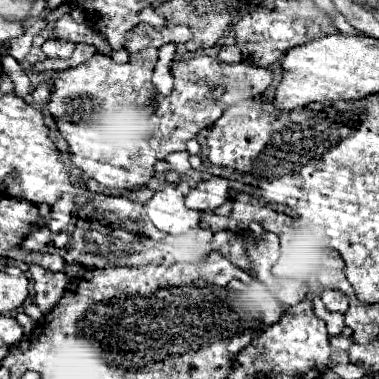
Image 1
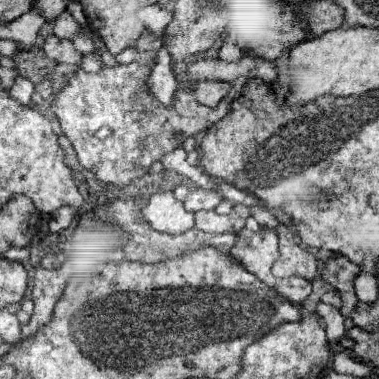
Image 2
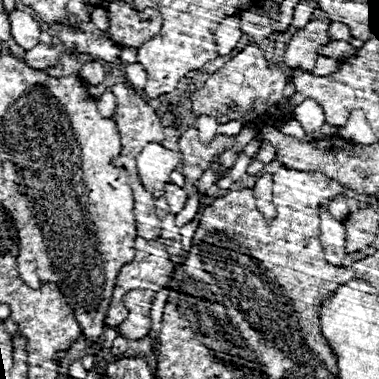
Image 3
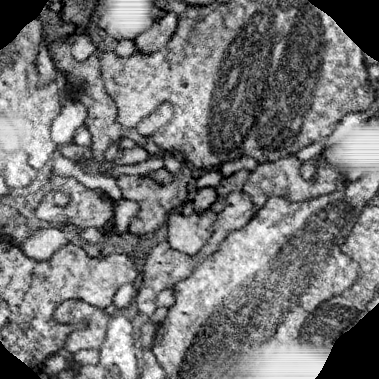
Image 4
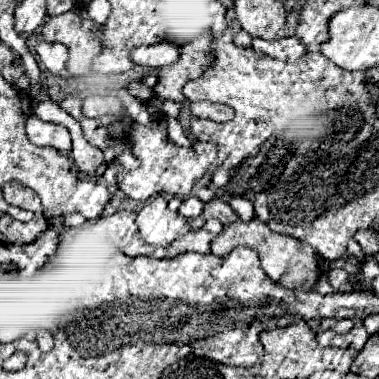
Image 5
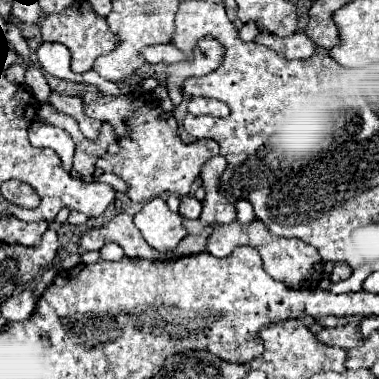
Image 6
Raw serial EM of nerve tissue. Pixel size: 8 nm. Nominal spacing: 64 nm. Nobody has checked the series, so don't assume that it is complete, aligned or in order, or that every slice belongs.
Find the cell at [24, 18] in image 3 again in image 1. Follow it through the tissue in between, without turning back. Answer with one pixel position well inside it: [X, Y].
[6, 327]

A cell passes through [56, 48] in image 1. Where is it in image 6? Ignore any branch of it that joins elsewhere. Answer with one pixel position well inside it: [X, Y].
[86, 34]

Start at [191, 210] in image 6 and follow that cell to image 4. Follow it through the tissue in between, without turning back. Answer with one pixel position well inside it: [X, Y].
[205, 198]

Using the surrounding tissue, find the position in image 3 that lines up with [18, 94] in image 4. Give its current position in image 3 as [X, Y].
[363, 97]

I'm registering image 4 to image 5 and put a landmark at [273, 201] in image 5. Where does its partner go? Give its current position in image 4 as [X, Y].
[258, 141]

